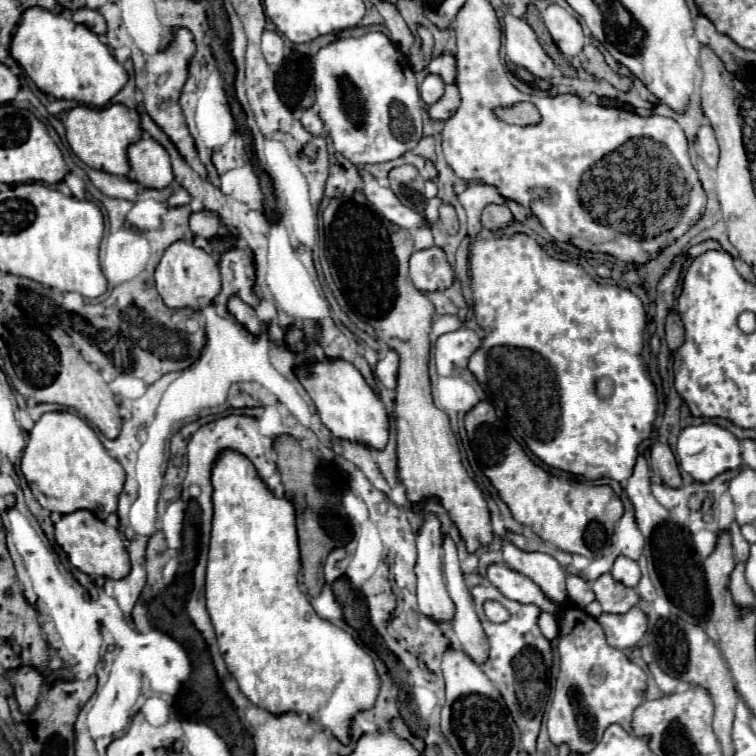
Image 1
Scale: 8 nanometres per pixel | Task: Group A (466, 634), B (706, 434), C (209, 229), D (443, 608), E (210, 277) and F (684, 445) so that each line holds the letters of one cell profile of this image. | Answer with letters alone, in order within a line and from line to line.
A
B F
C
D
E

